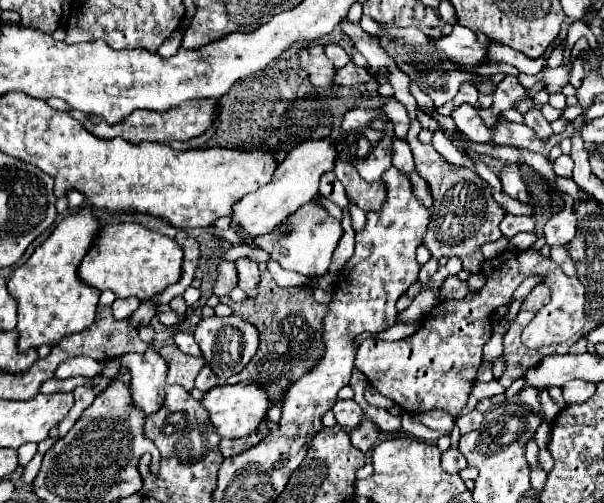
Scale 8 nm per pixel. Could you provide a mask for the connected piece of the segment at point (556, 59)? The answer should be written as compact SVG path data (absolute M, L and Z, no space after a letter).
M567 39L563 41L563 45L555 48L547 60L547 65L555 68L563 64L564 53L567 48Z

